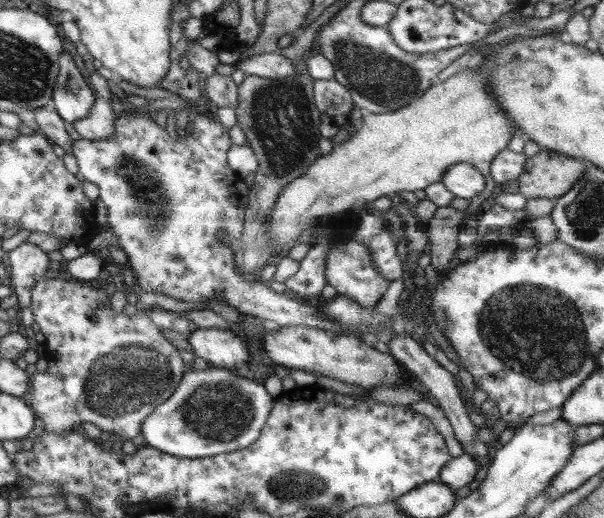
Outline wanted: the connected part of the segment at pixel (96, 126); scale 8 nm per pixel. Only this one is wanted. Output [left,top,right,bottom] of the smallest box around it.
[74,71,117,140]

